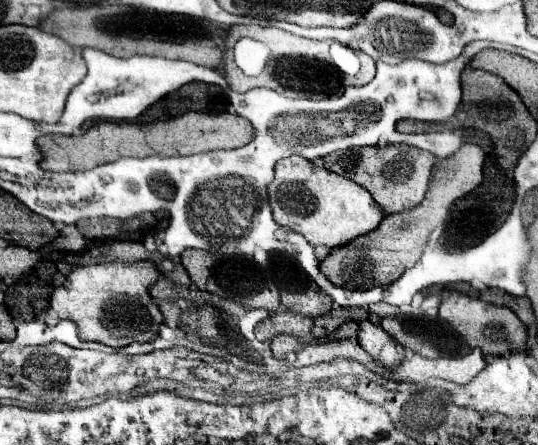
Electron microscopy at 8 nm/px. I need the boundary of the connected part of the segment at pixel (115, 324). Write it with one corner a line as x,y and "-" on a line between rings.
110,262
76,266
66,282
54,288
46,310
46,324
54,326
60,318
72,320
78,326
78,336
90,342
102,342
112,348
122,348
132,342
148,342
158,336
162,314
148,294
148,286
158,280
160,272
154,262

